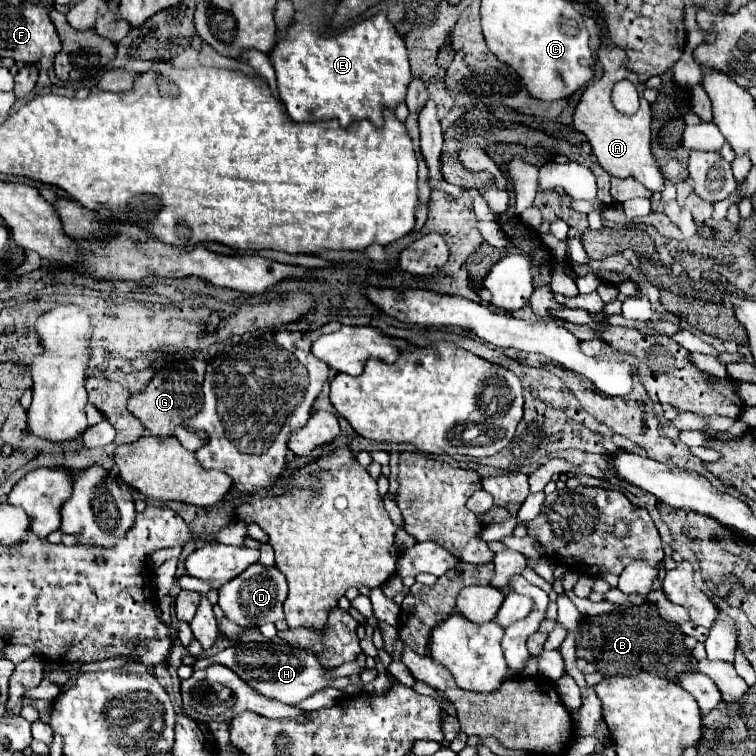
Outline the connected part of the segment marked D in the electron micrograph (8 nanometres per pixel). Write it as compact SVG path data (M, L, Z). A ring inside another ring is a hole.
M254 563L250 569L246 569L242 575L226 583L218 591L218 605L222 607L226 619L240 627L260 627L264 623L276 623L284 619L282 603L286 601L288 595L288 585L286 577L278 571L278 567L264 567L260 563Z

